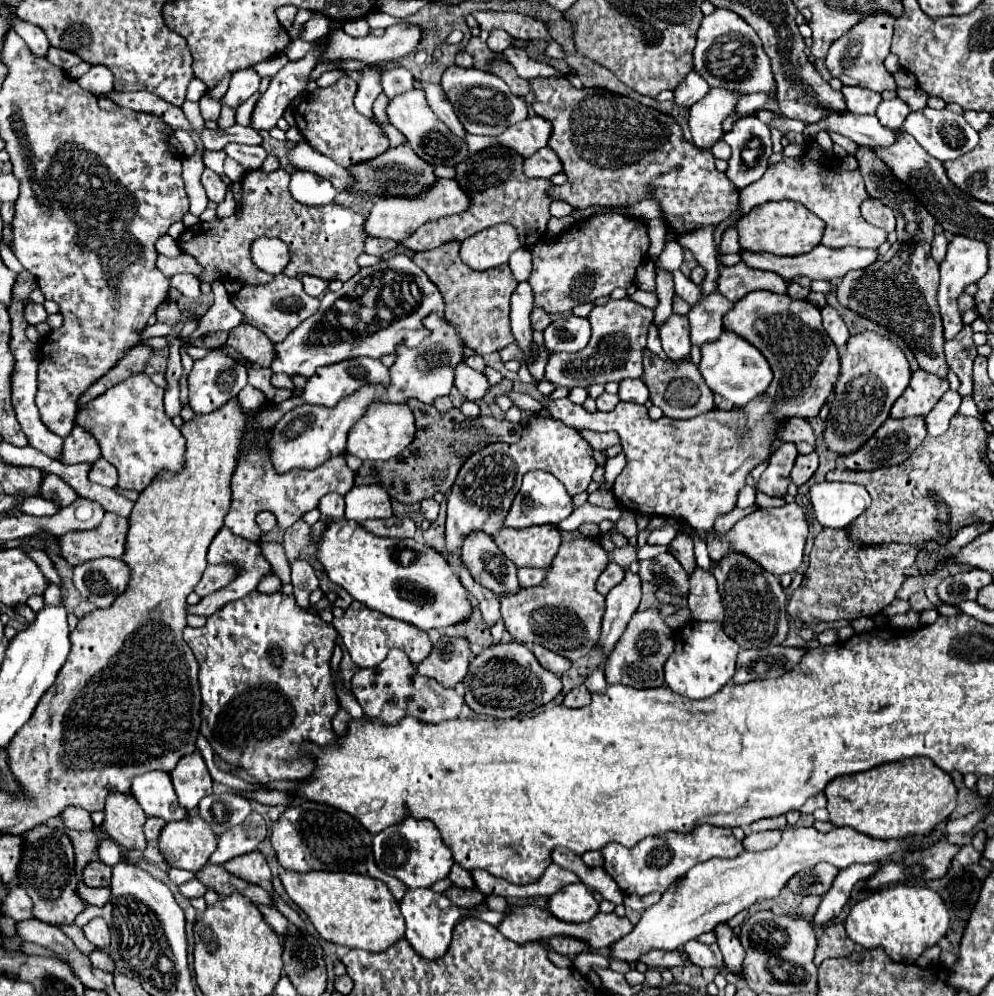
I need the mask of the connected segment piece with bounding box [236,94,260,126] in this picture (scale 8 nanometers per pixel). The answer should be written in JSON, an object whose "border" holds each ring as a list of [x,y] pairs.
{"border":[[[254,94],[246,104],[242,104],[240,108],[238,108],[238,118],[236,118],[236,122],[238,124],[242,124],[242,126],[250,126],[250,118],[252,118],[252,110],[254,110],[254,104],[256,104],[256,100],[260,98],[260,94]]]}

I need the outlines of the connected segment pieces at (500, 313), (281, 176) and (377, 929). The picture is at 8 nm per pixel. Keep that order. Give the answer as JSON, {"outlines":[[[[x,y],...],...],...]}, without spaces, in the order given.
{"outlines":[[[[450,242],[446,246],[416,252],[414,262],[428,274],[428,278],[438,286],[442,296],[446,298],[446,322],[454,326],[462,342],[478,354],[490,354],[508,346],[514,336],[510,332],[510,296],[516,290],[518,282],[512,278],[508,266],[498,266],[494,270],[476,272],[468,268],[458,256],[460,244]]],[[[250,170],[242,178],[242,214],[232,214],[230,218],[216,218],[212,222],[200,222],[182,232],[182,236],[178,238],[178,246],[184,254],[190,254],[192,258],[196,258],[196,262],[204,268],[204,272],[200,274],[200,282],[212,284],[216,280],[222,280],[222,282],[242,280],[244,284],[252,284],[252,286],[272,282],[274,276],[258,270],[248,256],[250,244],[260,236],[280,238],[282,242],[286,242],[286,246],[290,248],[290,262],[288,262],[288,268],[284,270],[284,274],[288,274],[288,276],[312,274],[312,276],[318,276],[324,280],[346,282],[354,274],[358,274],[360,266],[356,260],[364,252],[364,240],[366,240],[364,216],[350,208],[344,208],[340,204],[330,204],[330,206],[322,206],[322,208],[302,206],[300,202],[294,202],[294,198],[290,196],[288,180],[290,180],[290,174],[286,170],[276,170],[276,172]]],[[[280,872],[280,880],[290,900],[308,914],[324,940],[338,946],[382,952],[404,936],[400,906],[384,882],[346,872]]]]}

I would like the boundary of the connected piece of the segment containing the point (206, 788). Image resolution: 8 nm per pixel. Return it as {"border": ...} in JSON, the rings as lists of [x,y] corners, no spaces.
{"border":[[[200,752],[182,756],[178,760],[178,766],[170,772],[170,778],[178,794],[178,802],[186,810],[196,808],[204,796],[212,794],[212,778]]]}

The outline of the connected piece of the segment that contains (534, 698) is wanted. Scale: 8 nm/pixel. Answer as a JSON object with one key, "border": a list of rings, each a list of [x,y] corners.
{"border":[[[520,642],[508,644],[494,644],[480,652],[464,678],[466,704],[476,712],[490,718],[514,718],[518,714],[534,712],[536,708],[554,700],[560,690],[562,682],[550,670],[544,670],[532,650]]]}

